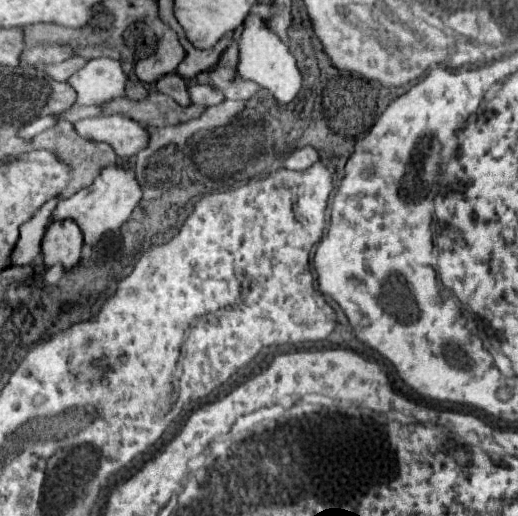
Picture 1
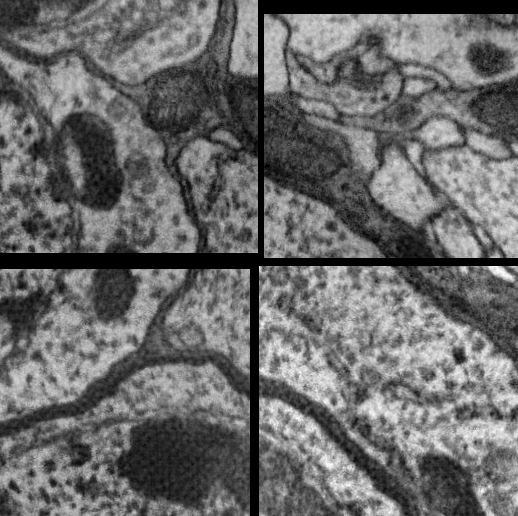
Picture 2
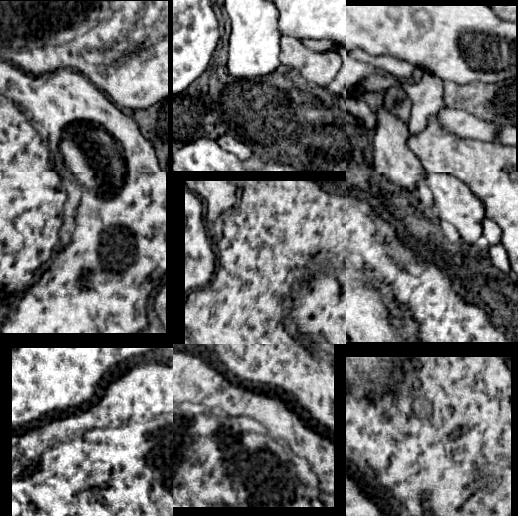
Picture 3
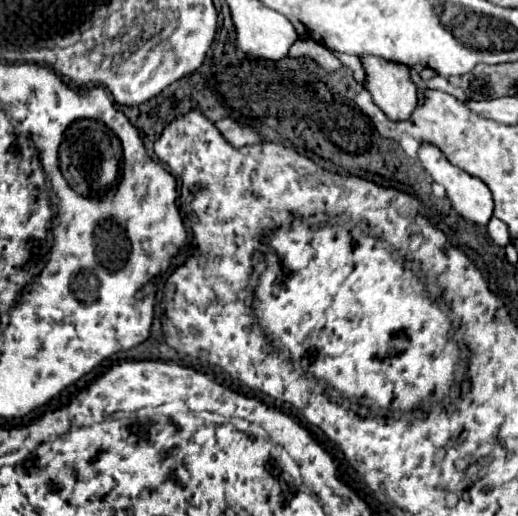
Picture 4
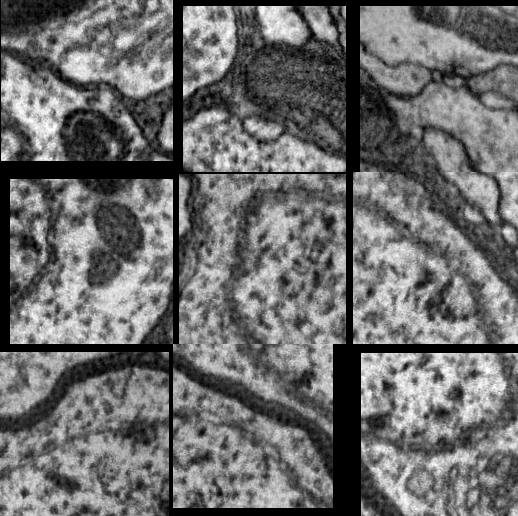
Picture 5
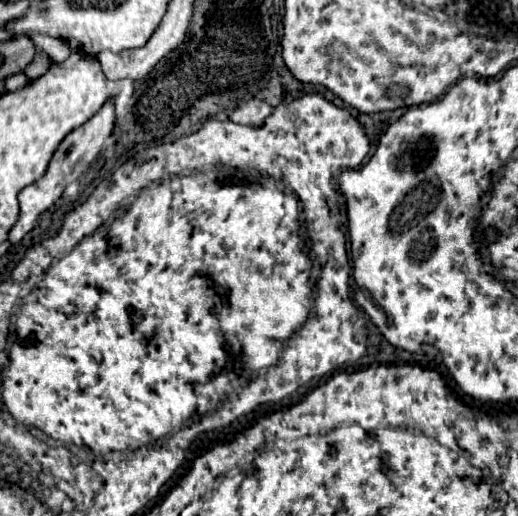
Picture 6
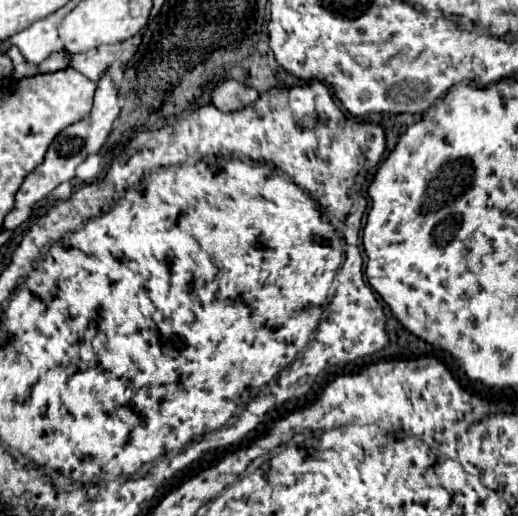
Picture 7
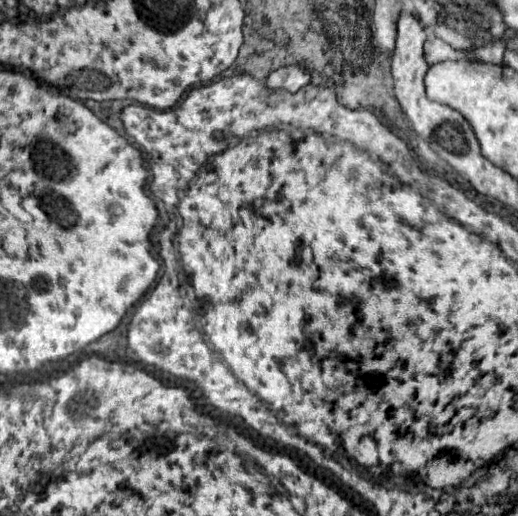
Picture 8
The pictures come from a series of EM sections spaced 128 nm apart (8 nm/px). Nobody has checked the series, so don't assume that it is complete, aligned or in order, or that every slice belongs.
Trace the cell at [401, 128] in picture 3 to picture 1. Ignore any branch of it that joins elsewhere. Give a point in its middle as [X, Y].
[105, 207]

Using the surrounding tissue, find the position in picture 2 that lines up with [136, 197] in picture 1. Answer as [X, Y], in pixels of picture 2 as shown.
[379, 208]

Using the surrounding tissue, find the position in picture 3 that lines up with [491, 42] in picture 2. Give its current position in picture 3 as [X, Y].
[488, 39]

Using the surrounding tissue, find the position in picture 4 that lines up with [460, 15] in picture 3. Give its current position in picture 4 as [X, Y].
[456, 3]

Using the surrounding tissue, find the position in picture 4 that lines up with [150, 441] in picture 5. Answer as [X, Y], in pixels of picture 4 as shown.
[160, 431]

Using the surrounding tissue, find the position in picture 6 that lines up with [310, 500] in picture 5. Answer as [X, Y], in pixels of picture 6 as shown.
[194, 504]

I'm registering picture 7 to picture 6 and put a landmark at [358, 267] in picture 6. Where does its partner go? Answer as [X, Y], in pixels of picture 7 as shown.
[366, 263]

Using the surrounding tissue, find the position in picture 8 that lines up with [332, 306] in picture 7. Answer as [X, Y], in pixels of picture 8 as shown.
[195, 307]

